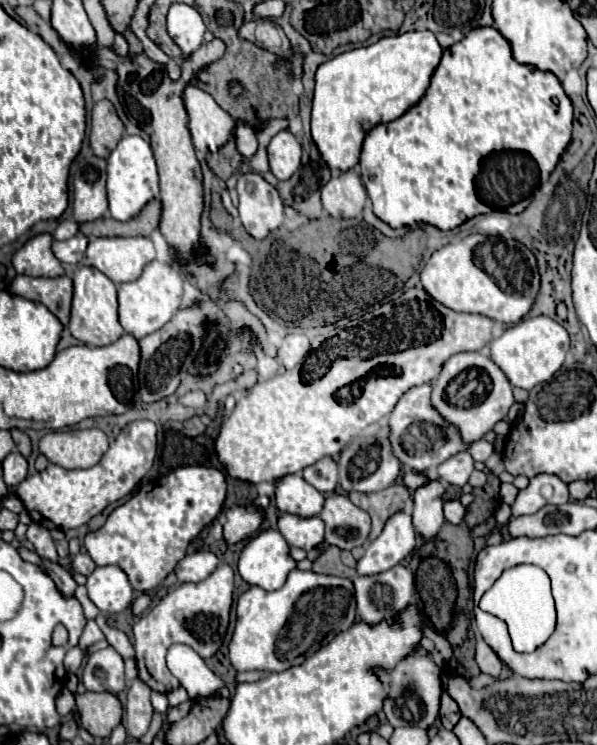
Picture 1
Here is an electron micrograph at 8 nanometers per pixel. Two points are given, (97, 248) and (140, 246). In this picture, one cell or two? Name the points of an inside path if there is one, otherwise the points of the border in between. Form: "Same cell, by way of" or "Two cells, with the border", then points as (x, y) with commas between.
Same cell, by way of (117, 253)

